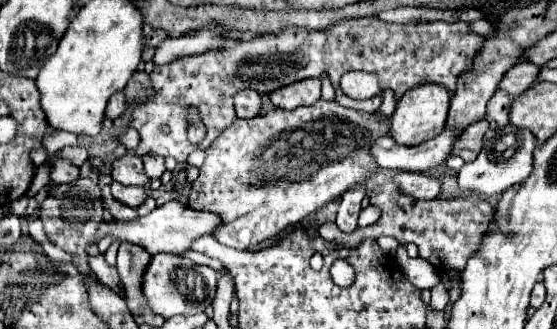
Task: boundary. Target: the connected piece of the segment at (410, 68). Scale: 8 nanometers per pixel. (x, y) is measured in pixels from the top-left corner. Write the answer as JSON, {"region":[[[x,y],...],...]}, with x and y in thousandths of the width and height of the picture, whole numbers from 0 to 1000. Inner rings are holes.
{"region":[[[654,52],[654,58],[607,64],[592,88],[571,88],[571,94],[557,94],[557,88],[546,88],[546,82],[513,82],[499,100],[460,106],[449,125],[417,131],[406,149],[388,149],[388,155],[373,155],[373,161],[363,161],[363,167],[327,173],[327,179],[316,179],[312,191],[302,191],[302,198],[280,198],[276,216],[269,222],[269,264],[276,271],[276,283],[262,307],[255,307],[255,319],[248,319],[237,337],[237,368],[233,368],[233,386],[241,386],[251,404],[251,441],[248,441],[244,459],[230,453],[226,465],[248,471],[248,477],[255,477],[262,465],[284,465],[291,477],[312,477],[320,495],[330,495],[334,477],[345,459],[373,453],[381,441],[381,429],[406,386],[413,386],[413,374],[424,362],[420,301],[417,295],[427,271],[456,271],[463,283],[488,283],[499,264],[521,258],[528,246],[542,246],[542,240],[553,240],[553,234],[578,240],[578,228],[589,228],[596,264],[603,271],[603,307],[618,325],[628,325],[628,331],[639,331],[639,337],[657,337],[657,343],[679,337],[679,325],[686,313],[686,283],[679,283],[679,289],[671,289],[657,307],[628,301],[610,271],[610,234],[625,216],[668,216],[668,222],[675,222],[682,234],[682,271],[686,277],[693,277],[693,271],[707,277],[711,307],[729,277],[736,277],[750,258],[765,258],[765,252],[797,258],[808,283],[815,283],[822,234],[833,216],[844,216],[851,204],[851,173],[858,167],[865,137],[869,137],[869,112],[858,106],[858,100],[840,94],[840,70],[833,70],[833,64],[815,64],[815,70],[776,64],[776,70],[715,76],[715,70],[689,70],[675,52]],[[341,325],[355,331],[359,368],[373,392],[370,422],[363,435],[355,435],[352,447],[334,429],[334,392],[338,392],[338,374],[341,374],[338,368],[338,331]],[[291,374],[298,374],[305,386],[305,404],[287,404]]]}

